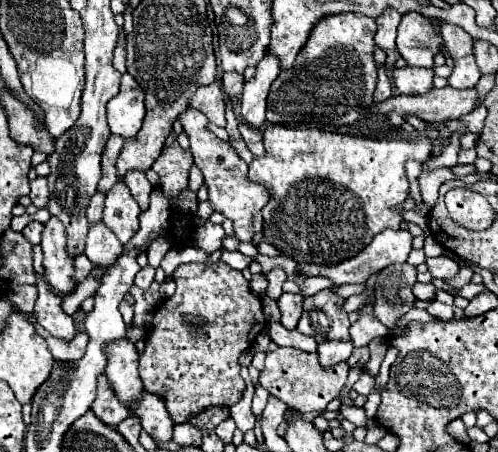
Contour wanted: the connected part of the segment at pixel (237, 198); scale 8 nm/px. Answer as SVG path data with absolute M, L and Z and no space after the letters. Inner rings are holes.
M188 108L184 114L180 114L180 124L184 132L190 138L190 150L194 154L194 164L202 170L204 182L208 186L208 198L216 212L222 212L226 218L234 220L234 236L240 238L240 242L252 242L254 232L262 232L262 218L260 210L268 204L270 194L264 186L252 184L246 176L248 166L238 158L234 148L228 142L222 142L216 138L206 126L208 118L200 114L196 108Z

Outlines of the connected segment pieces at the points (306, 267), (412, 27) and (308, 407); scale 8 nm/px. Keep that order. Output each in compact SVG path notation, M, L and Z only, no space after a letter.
M386 228L384 232L376 234L376 238L356 256L356 258L348 258L348 262L340 262L336 266L312 266L312 264L298 264L298 270L304 272L306 276L316 276L316 274L322 274L322 276L328 276L334 284L364 284L366 282L366 276L372 276L376 272L380 272L382 268L394 264L394 262L404 262L408 258L412 250L412 234L408 230L392 230L392 228Z
M418 12L402 14L396 46L400 56L406 58L410 66L432 68L432 58L438 54L440 42L442 38L436 34L428 18Z
M278 348L276 352L266 354L266 366L260 372L260 384L276 398L280 398L284 404L298 412L322 412L326 410L328 402L334 400L348 374L348 364L342 362L332 370L320 370L318 354L304 354L294 348Z

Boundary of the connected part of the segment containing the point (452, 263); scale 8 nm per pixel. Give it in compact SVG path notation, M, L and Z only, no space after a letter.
M438 256L438 258L426 258L426 266L432 272L434 278L452 278L460 272L460 266L456 260L448 256Z

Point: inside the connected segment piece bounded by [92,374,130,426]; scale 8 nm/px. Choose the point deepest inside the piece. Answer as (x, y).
(107, 407)

